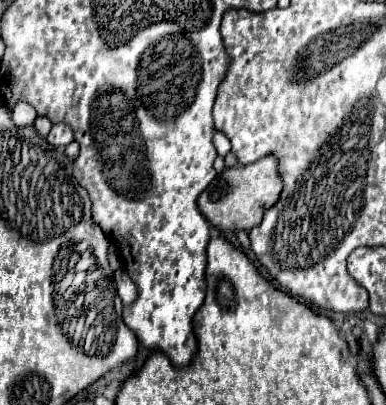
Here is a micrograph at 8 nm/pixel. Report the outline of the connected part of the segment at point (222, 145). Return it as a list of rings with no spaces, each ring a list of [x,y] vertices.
[[[222,131],[214,133],[214,145],[218,149],[218,155],[222,155],[222,157],[226,157],[226,153],[230,151],[230,141],[228,141],[228,137]]]

